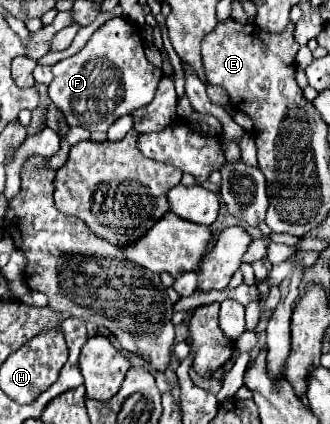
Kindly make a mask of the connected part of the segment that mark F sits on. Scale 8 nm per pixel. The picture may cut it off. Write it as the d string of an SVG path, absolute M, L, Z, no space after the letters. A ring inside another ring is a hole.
M123 16L107 20L83 50L53 66L53 82L49 84L49 98L63 112L69 126L83 126L85 130L107 132L109 126L135 108L149 104L155 98L157 84L163 76L161 68L147 62L139 40L139 28Z

